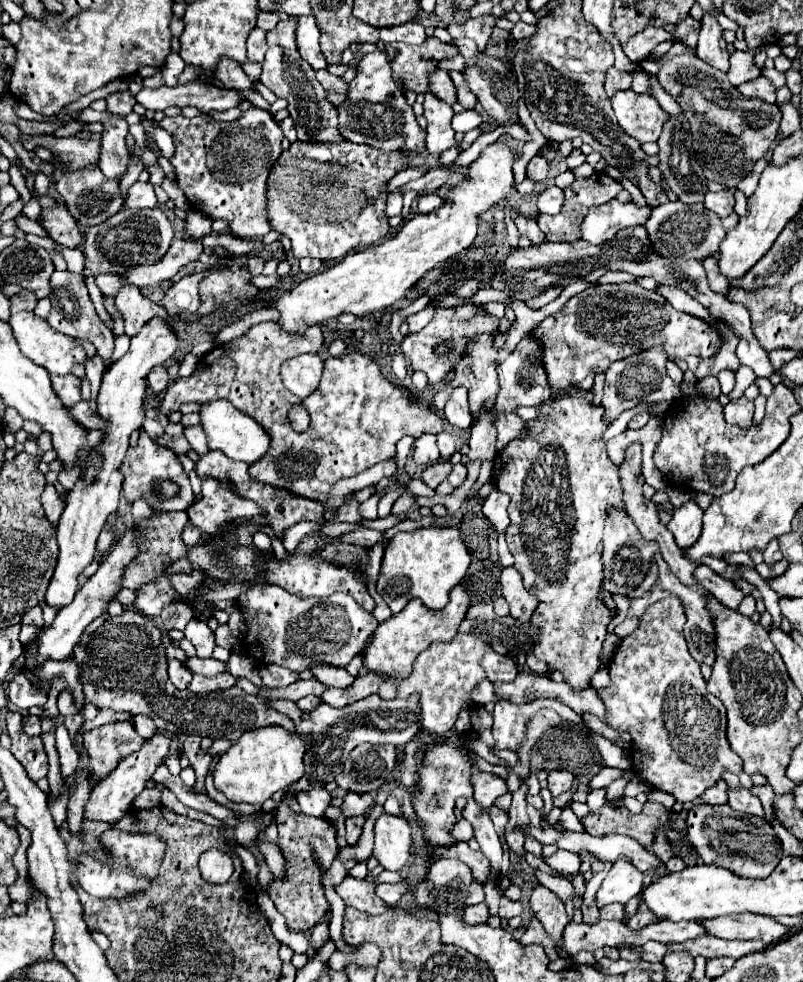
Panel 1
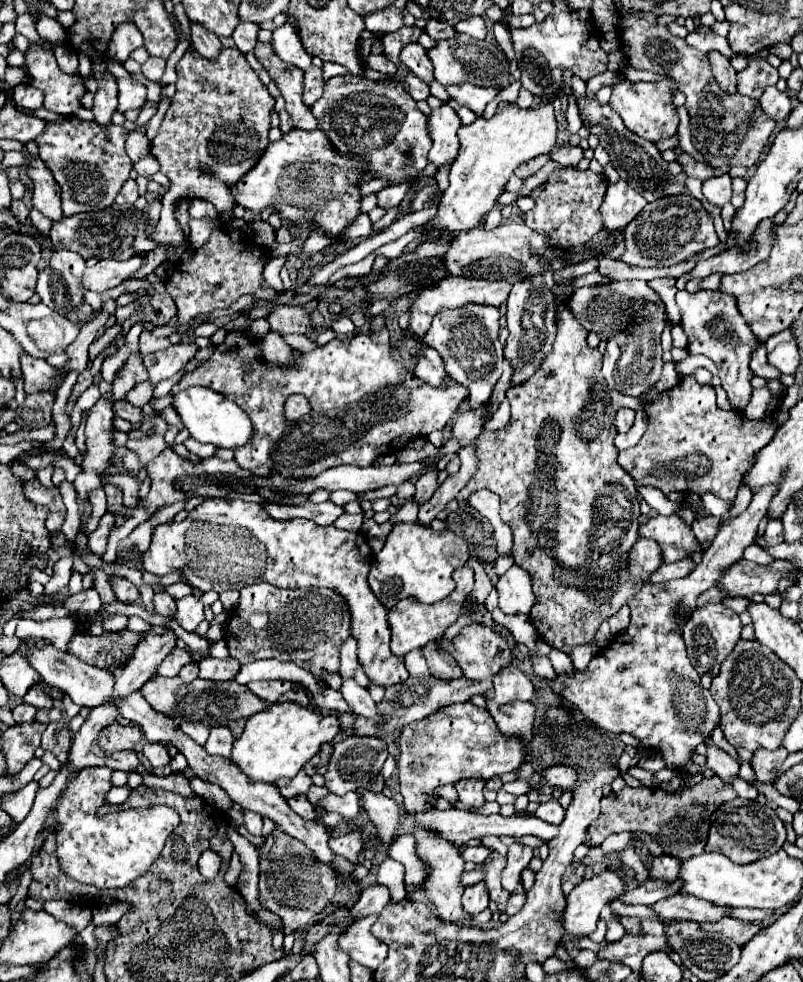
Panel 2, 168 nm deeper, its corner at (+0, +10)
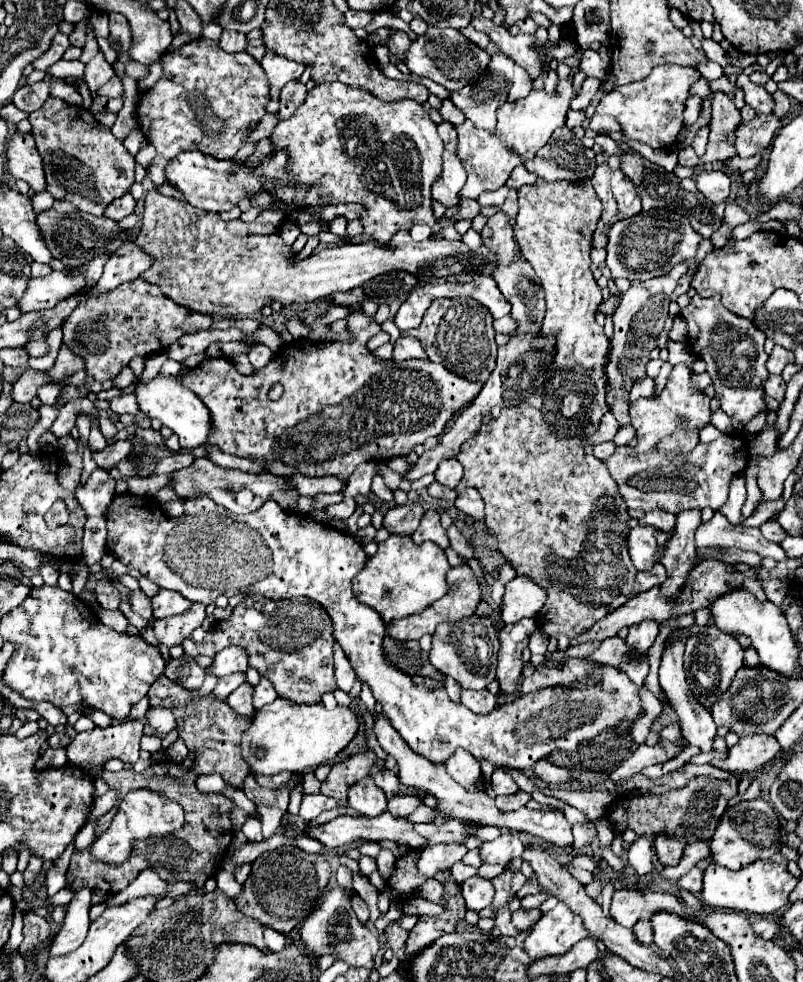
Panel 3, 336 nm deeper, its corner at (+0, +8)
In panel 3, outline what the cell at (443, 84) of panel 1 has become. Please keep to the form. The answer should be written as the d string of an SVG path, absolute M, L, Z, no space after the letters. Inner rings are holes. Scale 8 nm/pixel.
M392 30L390 32L390 36L388 36L388 40L386 40L386 46L388 46L388 50L392 52L392 54L396 54L398 58L404 58L404 50L410 46L410 36L406 34L406 32L402 32L402 30Z

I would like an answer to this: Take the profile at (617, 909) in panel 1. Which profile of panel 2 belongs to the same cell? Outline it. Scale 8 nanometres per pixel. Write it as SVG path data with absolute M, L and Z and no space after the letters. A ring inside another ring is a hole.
M648 880L646 886L636 886L634 890L626 890L620 896L620 902L624 902L624 904L650 904L652 906L654 902L676 894L676 890L678 890L678 882L664 884L664 882Z

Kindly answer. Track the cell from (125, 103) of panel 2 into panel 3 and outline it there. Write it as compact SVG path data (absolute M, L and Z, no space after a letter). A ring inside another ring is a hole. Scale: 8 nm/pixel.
M114 76L114 80L110 80L110 84L104 84L102 88L98 88L96 96L110 96L110 98L118 98L124 94L124 88L120 84L120 80Z

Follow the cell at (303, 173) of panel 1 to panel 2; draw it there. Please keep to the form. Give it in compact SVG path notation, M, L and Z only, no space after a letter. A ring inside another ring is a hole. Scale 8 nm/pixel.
M290 130L282 140L272 142L258 164L234 186L234 198L238 206L252 214L272 208L282 220L322 232L324 236L338 240L344 230L362 214L360 210L360 182L364 180L362 170L366 164L344 154L334 152L330 140L322 130Z

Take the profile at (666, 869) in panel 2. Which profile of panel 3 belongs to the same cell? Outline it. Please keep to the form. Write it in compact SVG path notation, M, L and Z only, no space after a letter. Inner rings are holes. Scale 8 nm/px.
M660 834L660 836L654 838L656 856L658 856L660 862L666 864L666 866L678 864L678 858L682 856L684 846L686 846L686 840L674 840L672 836L666 836L666 834Z

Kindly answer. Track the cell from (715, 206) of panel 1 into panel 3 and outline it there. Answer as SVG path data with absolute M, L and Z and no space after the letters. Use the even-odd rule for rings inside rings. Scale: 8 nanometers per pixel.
M710 170L710 172L700 172L696 176L696 188L702 192L712 204L726 202L730 194L730 178L722 170Z

